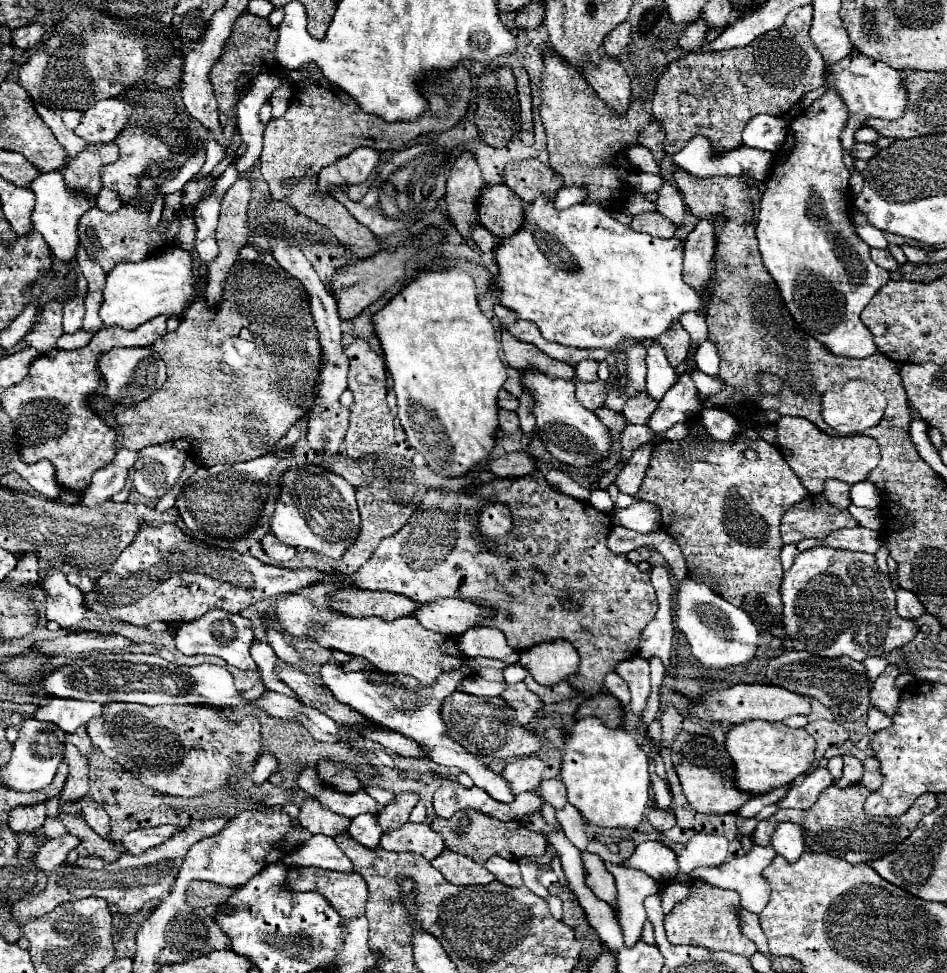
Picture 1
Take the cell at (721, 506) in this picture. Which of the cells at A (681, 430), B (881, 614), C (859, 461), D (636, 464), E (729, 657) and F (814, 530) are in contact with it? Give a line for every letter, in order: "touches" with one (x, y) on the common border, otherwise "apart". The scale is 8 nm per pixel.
A: touches (684, 437)
B: touches (780, 597)
C: touches (792, 469)
D: touches (646, 470)
E: touches (714, 591)
F: touches (783, 514)

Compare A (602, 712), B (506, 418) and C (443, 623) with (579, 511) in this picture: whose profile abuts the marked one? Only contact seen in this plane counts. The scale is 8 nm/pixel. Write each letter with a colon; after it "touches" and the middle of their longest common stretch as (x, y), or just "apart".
A: touches (593, 695)
B: apart
C: touches (464, 600)

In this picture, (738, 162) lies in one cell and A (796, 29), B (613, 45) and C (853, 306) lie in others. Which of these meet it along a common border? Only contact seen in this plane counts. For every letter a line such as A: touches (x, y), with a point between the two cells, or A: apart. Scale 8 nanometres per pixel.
A: touches (710, 144)
B: apart
C: touches (772, 166)

